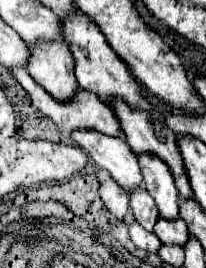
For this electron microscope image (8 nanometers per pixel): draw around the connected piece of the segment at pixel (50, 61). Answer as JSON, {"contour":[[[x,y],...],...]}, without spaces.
{"contour":[[[39,41],[39,45],[27,45],[27,49],[27,71],[31,77],[35,77],[35,81],[55,99],[67,101],[67,97],[79,89],[67,45],[51,45],[51,41]]]}

